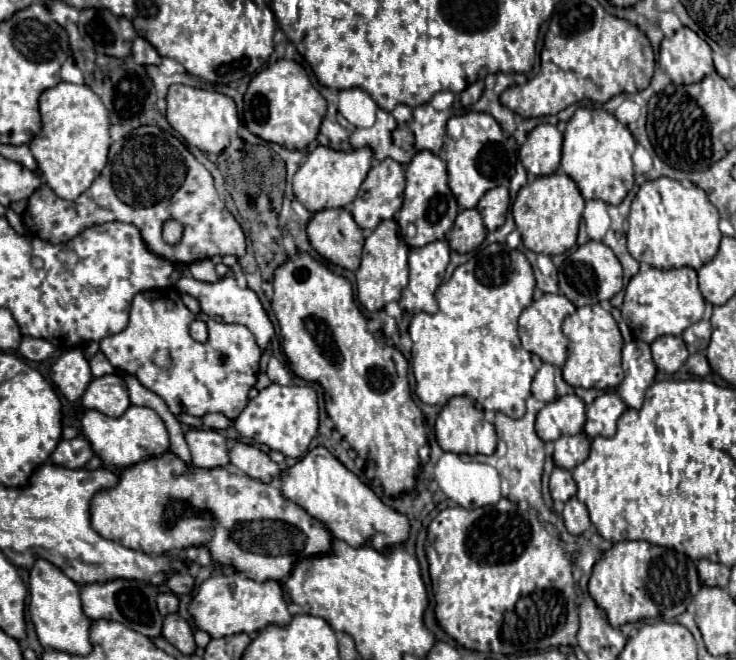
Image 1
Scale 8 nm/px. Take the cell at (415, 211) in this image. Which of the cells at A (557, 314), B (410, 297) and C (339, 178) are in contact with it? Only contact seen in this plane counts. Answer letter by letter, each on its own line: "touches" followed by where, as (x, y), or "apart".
A: apart
B: touches (428, 243)
C: apart

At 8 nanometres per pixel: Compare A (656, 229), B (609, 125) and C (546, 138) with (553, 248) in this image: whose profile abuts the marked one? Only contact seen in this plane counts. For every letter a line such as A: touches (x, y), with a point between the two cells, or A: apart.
A: apart
B: touches (574, 182)
C: touches (546, 174)

